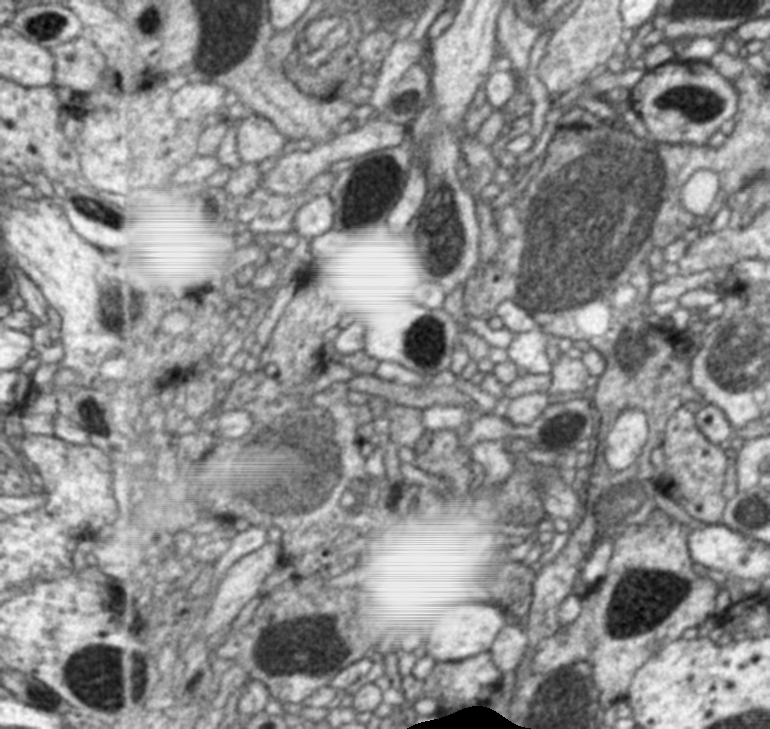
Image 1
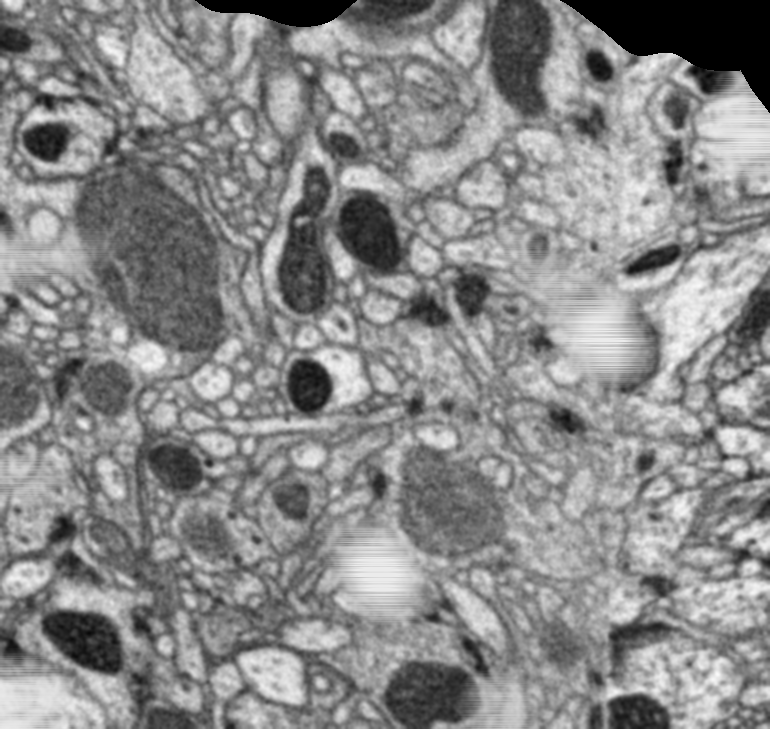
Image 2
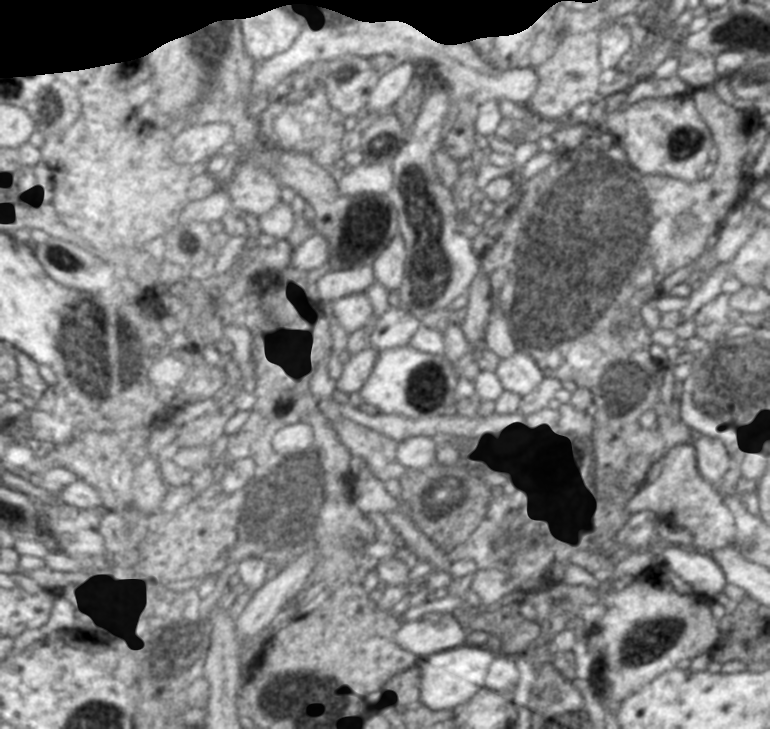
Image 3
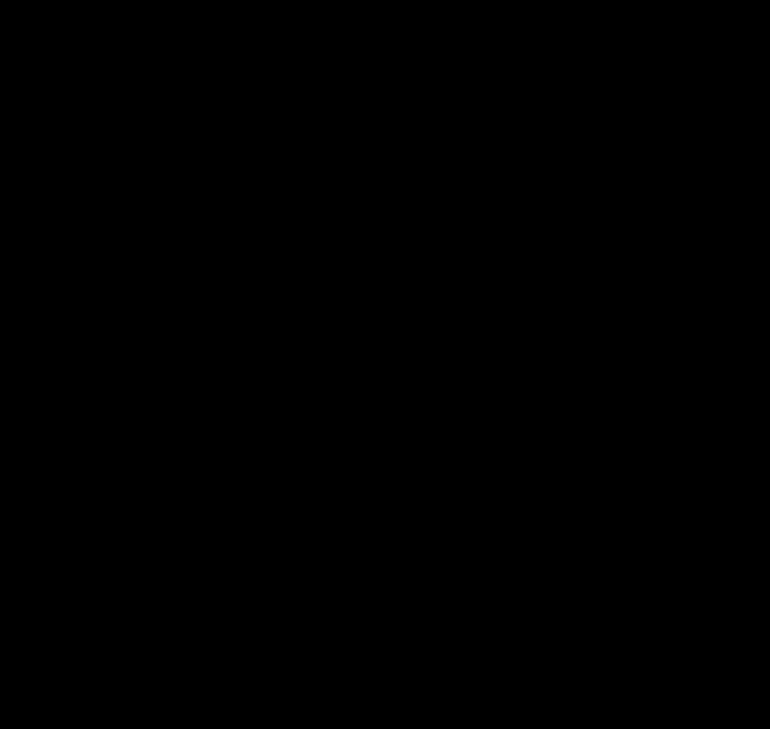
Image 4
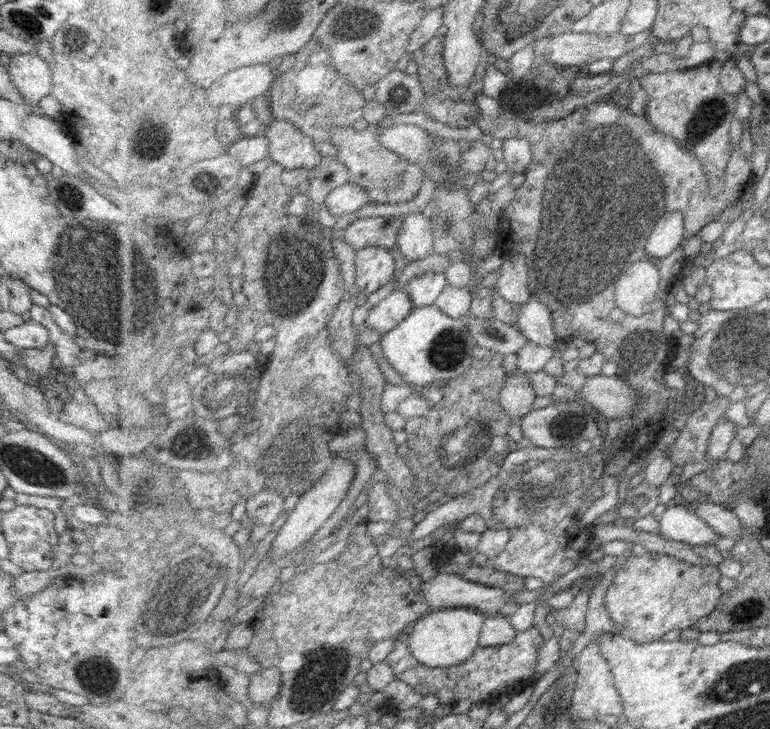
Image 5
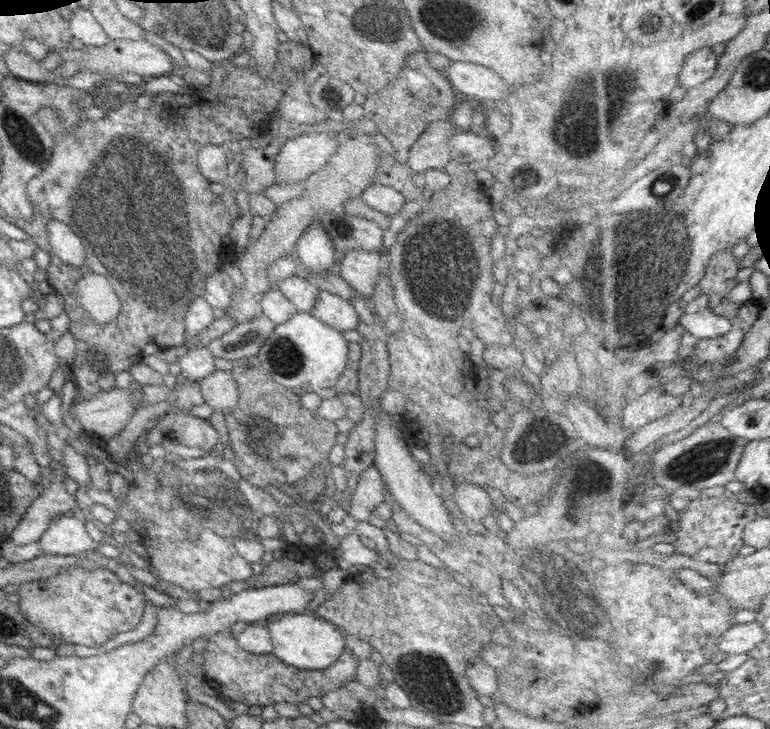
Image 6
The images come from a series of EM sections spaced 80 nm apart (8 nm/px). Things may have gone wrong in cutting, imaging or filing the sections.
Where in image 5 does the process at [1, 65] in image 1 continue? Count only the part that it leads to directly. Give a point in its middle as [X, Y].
[28, 74]

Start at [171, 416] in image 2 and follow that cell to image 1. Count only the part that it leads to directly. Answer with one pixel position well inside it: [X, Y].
[568, 375]

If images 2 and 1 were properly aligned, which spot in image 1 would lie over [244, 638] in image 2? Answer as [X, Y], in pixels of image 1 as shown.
[490, 598]

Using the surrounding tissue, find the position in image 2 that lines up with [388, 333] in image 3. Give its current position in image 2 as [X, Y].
[340, 332]

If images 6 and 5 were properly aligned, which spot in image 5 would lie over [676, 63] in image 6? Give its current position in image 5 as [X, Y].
[51, 72]

